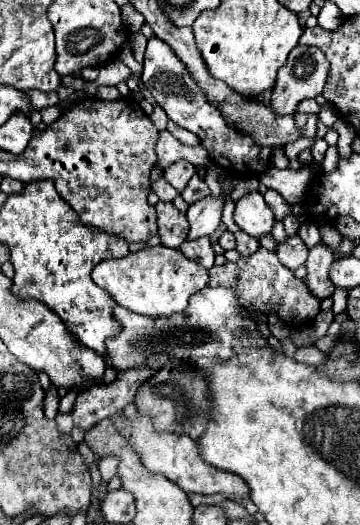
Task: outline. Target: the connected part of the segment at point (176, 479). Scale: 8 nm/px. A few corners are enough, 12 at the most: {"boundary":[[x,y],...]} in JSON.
{"boundary":[[152,419],[118,429],[142,463],[186,493],[242,503],[240,475],[208,465],[188,435],[156,433]]}

